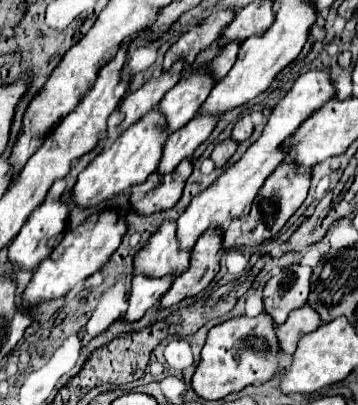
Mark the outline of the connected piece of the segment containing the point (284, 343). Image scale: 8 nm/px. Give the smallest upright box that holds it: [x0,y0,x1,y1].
[277,307,319,355]

